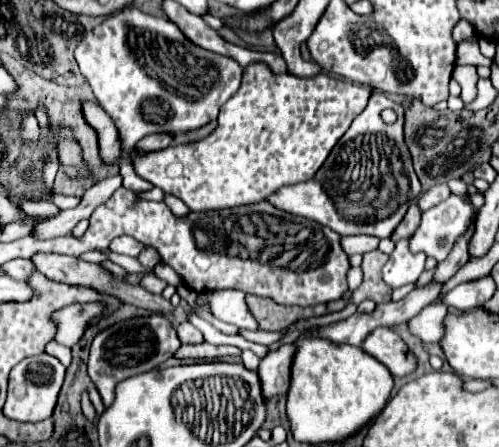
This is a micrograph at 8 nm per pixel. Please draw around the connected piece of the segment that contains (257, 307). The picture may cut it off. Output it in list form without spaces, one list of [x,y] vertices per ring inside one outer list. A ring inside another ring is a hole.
[[[246,294],[246,304],[248,304],[254,320],[258,322],[260,330],[286,332],[298,320],[308,320],[314,316],[342,310],[346,306],[346,300],[338,300],[338,302],[332,302],[326,306],[316,306],[316,308],[292,308],[292,306],[280,306],[270,298]]]

